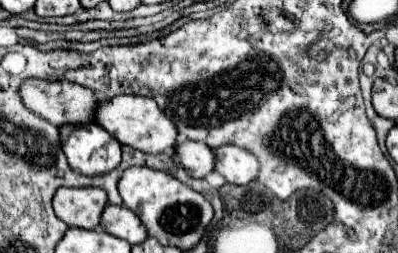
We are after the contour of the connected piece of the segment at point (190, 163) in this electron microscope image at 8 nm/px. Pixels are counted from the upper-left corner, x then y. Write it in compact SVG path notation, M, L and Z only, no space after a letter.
M180 139L174 145L172 153L174 163L178 163L188 175L202 179L214 169L214 153L206 143L190 141L190 139Z

